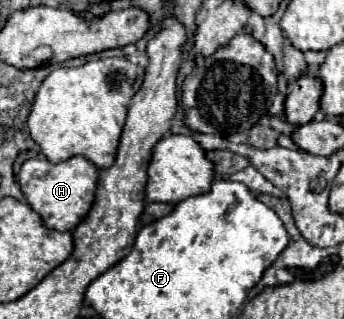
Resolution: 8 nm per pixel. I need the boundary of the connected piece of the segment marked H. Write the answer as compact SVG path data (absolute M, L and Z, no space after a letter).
M71 157L61 163L47 159L29 159L23 163L17 179L27 197L27 203L43 217L45 225L57 231L73 231L95 203L99 167L85 157Z

